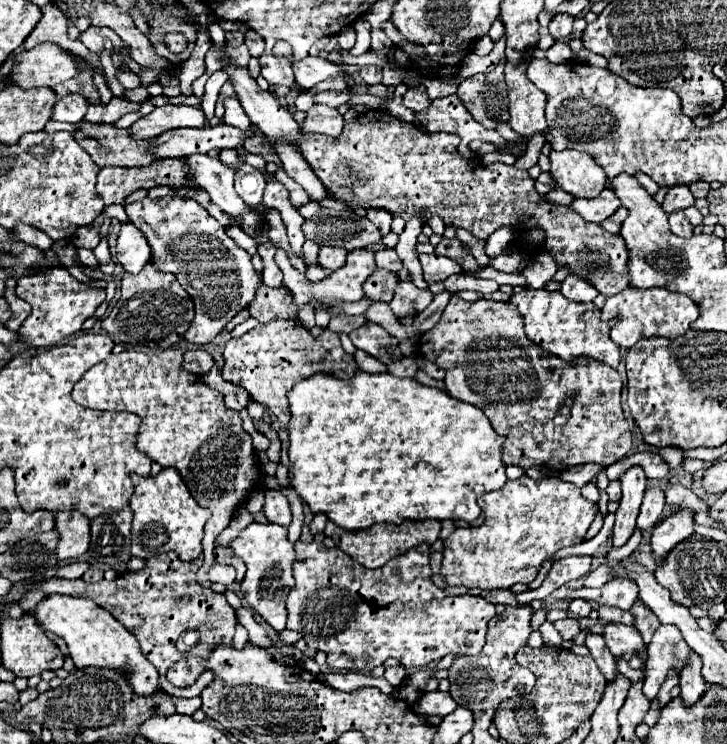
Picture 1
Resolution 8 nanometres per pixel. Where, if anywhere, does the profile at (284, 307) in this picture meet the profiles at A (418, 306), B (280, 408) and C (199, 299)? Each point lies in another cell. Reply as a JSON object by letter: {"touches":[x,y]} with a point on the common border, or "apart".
{"A":"apart","B":{"touches":[278,319]},"C":{"touches":[254,296]}}

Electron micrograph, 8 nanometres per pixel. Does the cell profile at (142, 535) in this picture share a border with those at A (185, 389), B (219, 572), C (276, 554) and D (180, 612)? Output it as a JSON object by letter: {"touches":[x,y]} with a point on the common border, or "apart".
{"A":{"touches":[194,499]},"B":"apart","C":"apart","D":{"touches":[168,552]}}

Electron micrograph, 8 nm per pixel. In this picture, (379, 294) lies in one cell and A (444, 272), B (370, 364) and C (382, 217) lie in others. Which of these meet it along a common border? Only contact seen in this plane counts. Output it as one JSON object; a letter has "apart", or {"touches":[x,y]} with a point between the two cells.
{"A":"apart","B":"apart","C":"apart"}

